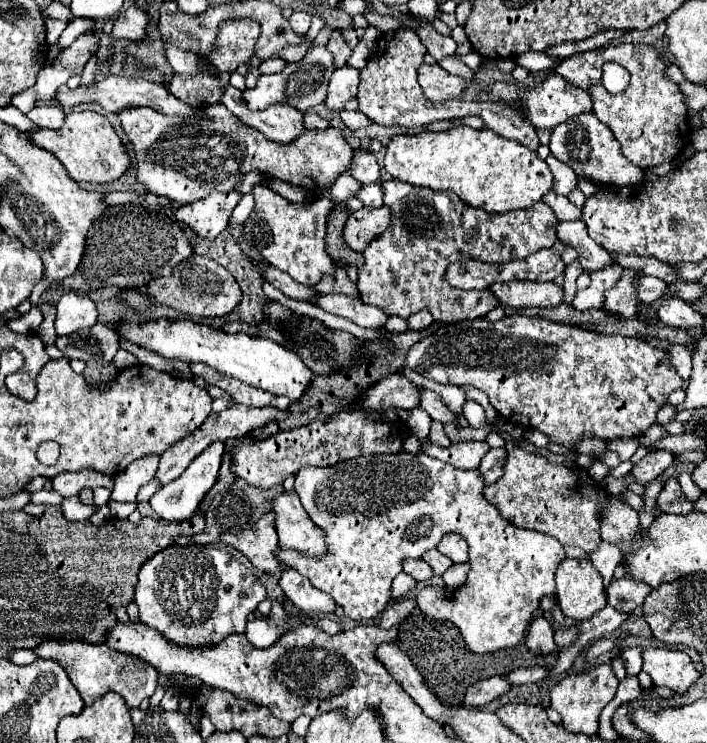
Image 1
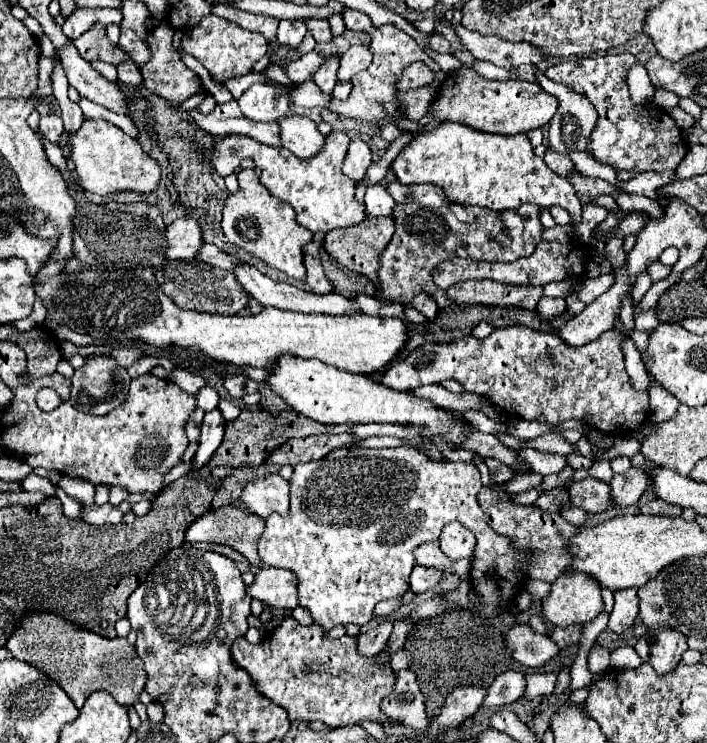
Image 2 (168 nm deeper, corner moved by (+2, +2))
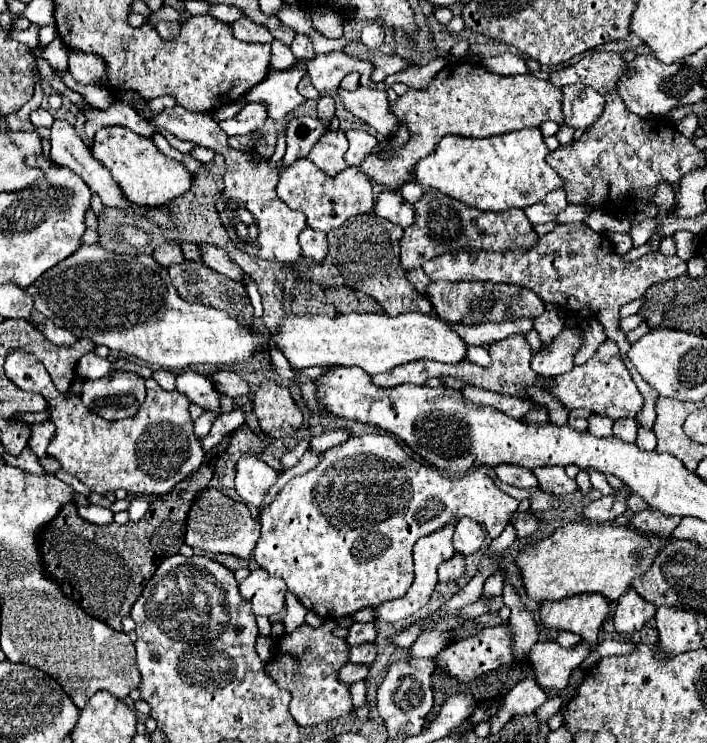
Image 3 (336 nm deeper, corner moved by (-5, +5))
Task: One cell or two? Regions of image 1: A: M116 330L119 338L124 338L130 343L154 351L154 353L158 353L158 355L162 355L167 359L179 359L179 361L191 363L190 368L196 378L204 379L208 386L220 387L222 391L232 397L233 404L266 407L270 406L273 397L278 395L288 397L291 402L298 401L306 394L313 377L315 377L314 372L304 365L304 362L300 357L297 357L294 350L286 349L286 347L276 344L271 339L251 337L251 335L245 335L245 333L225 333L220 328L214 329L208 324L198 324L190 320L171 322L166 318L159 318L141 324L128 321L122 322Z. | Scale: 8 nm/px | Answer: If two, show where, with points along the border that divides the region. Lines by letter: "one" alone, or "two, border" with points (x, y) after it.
A: two, border (190, 362), (204, 362), (221, 373), (224, 372), (227, 375), (234, 376), (274, 395)

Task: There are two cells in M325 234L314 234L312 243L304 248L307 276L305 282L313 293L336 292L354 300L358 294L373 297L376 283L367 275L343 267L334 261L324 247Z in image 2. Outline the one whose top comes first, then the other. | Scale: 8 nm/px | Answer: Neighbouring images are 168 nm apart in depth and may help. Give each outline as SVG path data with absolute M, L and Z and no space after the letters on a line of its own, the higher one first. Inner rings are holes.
M314 234L313 240L319 246L319 258L322 268L329 282L334 285L334 292L354 300L358 294L366 294L373 297L376 283L372 282L367 275L343 267L338 261L334 261L324 247L325 234Z
M315 240L304 248L304 256L304 266L306 266L307 271L305 282L311 287L311 292L321 294L334 292L333 283L329 282L323 271L319 258L319 246L315 243Z

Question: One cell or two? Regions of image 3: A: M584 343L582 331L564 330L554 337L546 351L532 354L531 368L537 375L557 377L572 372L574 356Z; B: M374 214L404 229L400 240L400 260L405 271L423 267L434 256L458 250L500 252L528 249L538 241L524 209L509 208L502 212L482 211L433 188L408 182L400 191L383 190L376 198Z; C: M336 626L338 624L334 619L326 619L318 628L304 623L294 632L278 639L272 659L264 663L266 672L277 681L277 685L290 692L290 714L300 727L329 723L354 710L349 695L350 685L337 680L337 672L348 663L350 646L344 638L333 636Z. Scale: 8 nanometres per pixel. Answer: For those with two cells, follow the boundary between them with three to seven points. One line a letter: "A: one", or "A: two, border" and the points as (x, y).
A: one
B: two, border (400, 191), (403, 198), (414, 210), (414, 222), (404, 229)
C: one

